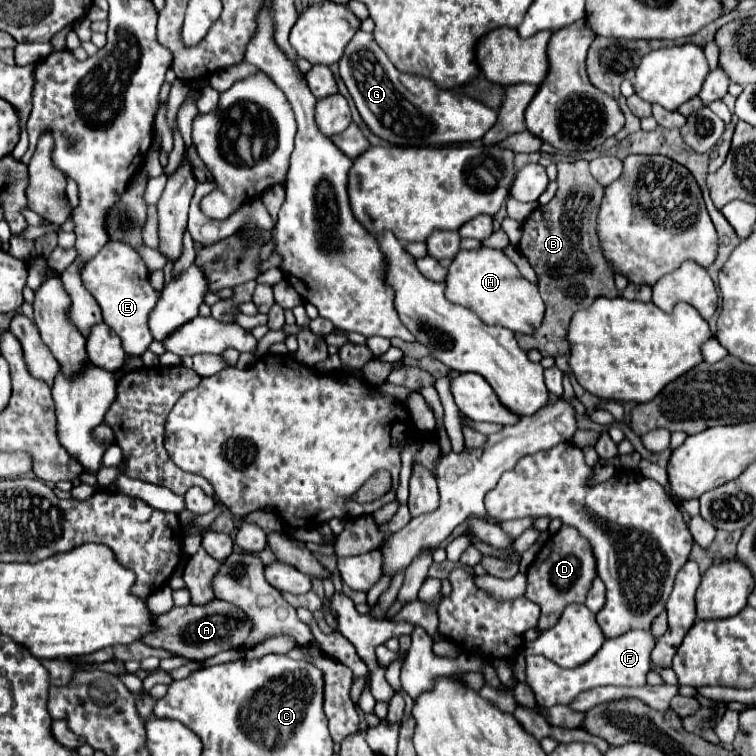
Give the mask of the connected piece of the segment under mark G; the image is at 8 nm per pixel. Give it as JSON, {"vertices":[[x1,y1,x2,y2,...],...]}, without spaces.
{"vertices":[[357,30,347,44,339,60,339,74,369,130,395,146,475,142,481,140,497,120,497,110,459,90,439,90,431,80,399,72,375,42,373,34,363,30]]}

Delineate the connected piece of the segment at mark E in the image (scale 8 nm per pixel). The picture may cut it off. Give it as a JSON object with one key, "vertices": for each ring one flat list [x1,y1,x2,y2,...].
{"vertices":[[109,240,105,248,97,256,93,256,85,264,85,268,81,268,81,278,83,286,93,294,93,298,101,306,105,324,115,330,115,334,121,338,125,352,141,356,153,342,147,328,147,318,159,300,159,292,151,288,149,272,135,248,119,240]]}

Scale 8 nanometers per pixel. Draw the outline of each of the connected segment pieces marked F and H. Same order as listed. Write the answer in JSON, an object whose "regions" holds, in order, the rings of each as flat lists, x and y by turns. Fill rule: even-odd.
{"regions":[[[631,630,617,638,607,638,603,648,583,666,567,670,555,666,543,656,527,656,527,682,535,694,539,706,549,708,555,704,569,704,579,692,595,686,643,686,647,672,651,670,651,650,655,648,655,636,651,630]],[[485,246,457,252,447,268,445,296,455,304,473,310,487,324,497,324,523,334,531,334,541,324,545,312,545,304,537,286,521,276,519,268,503,254,503,250]]]}

